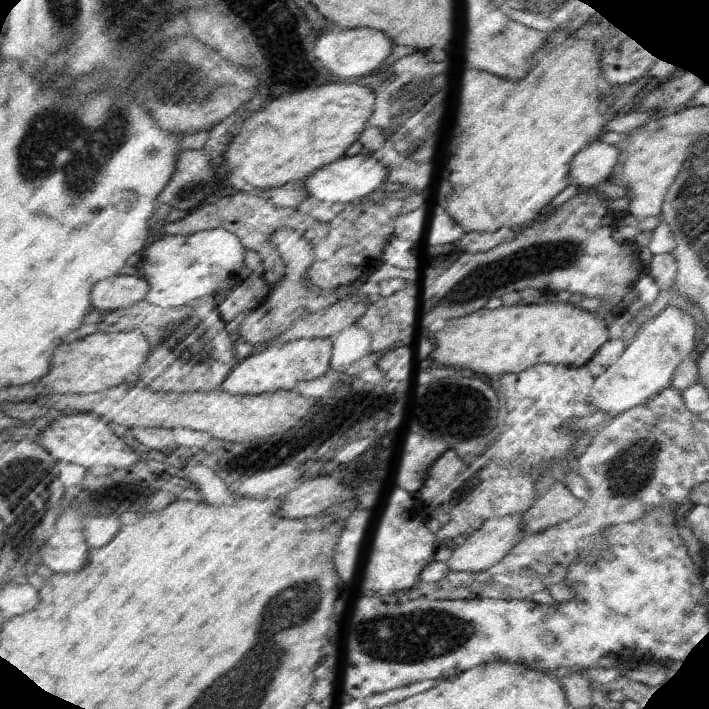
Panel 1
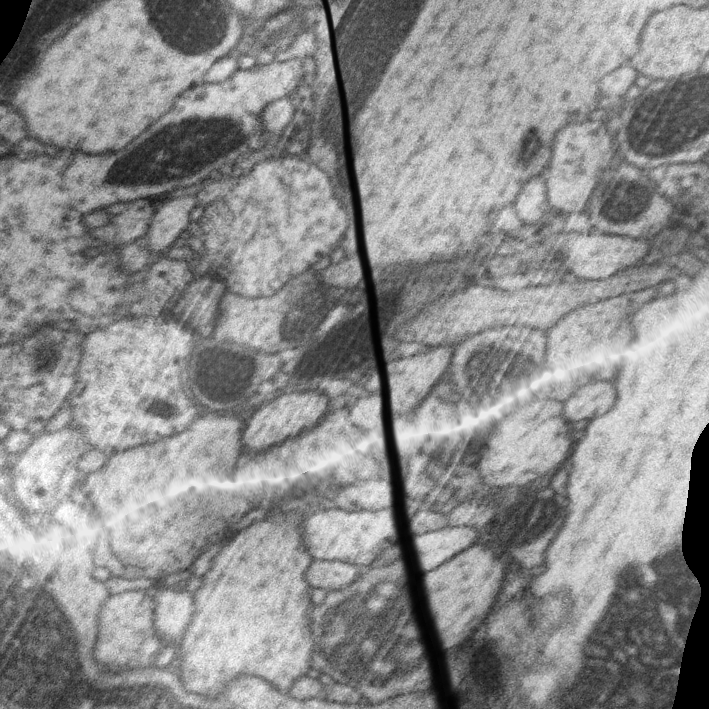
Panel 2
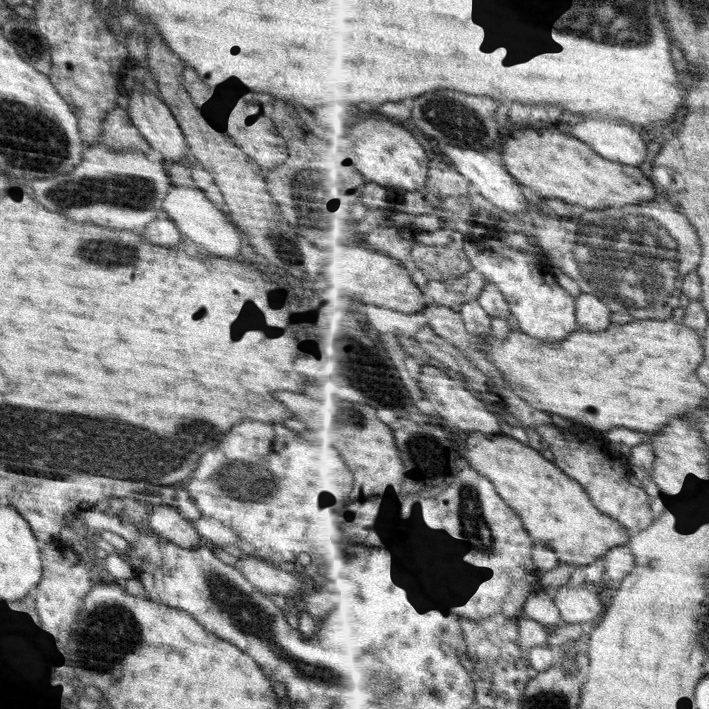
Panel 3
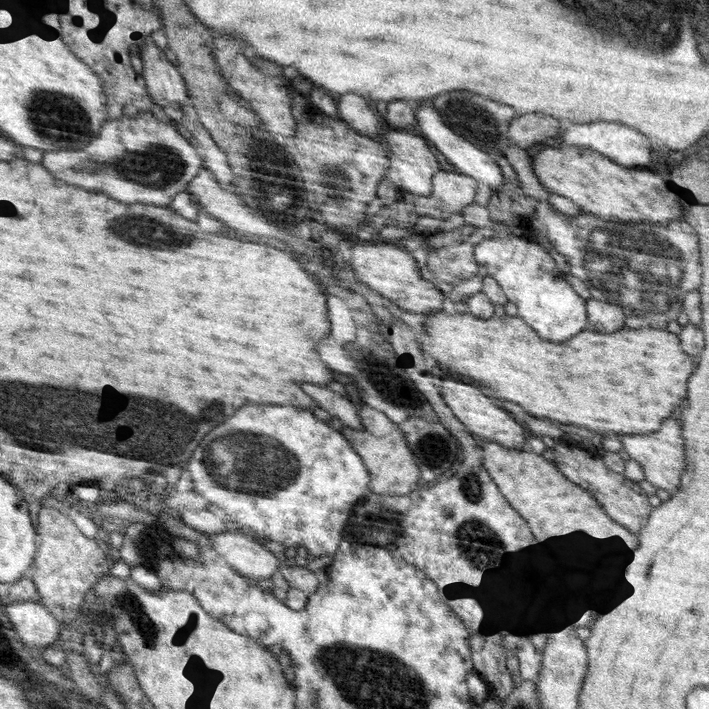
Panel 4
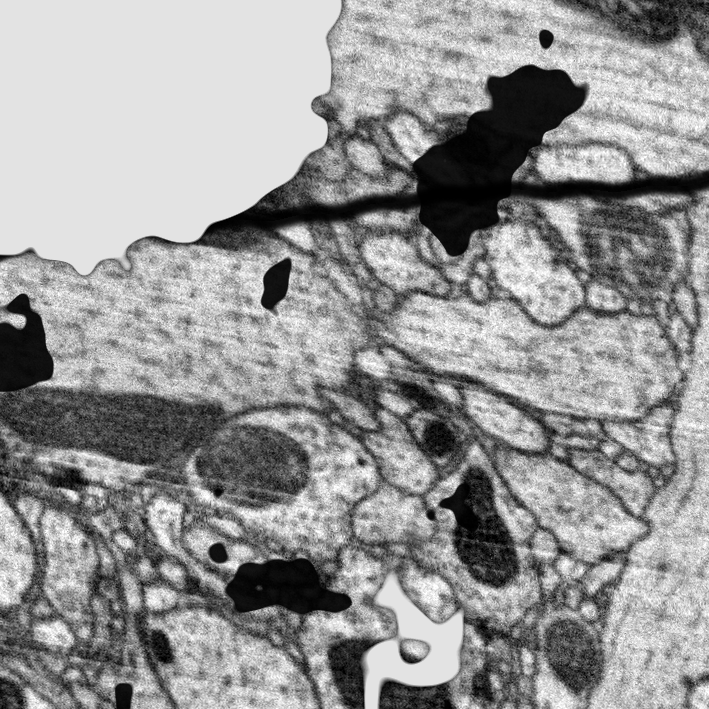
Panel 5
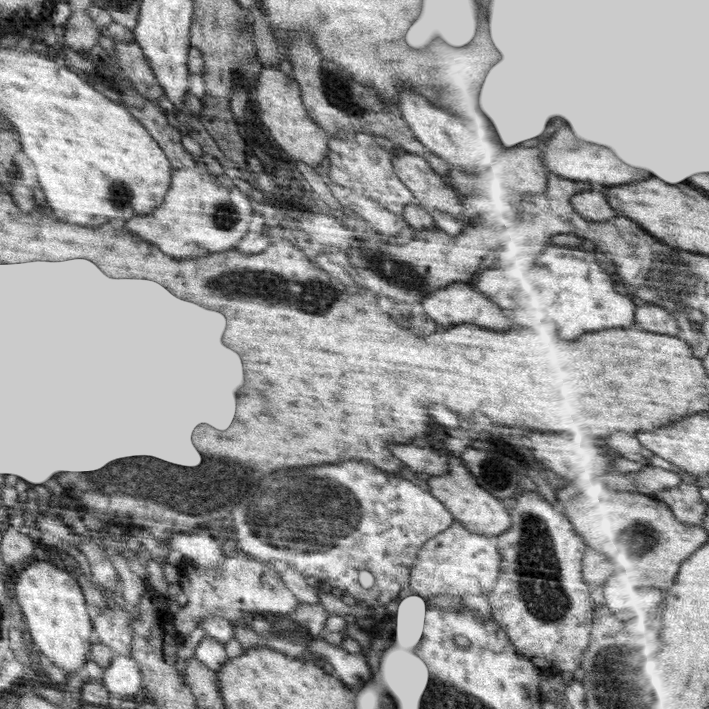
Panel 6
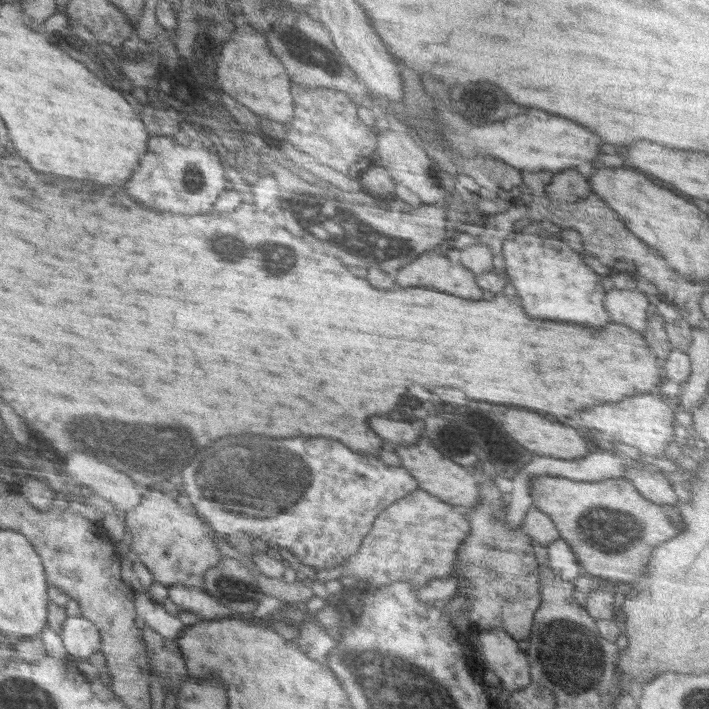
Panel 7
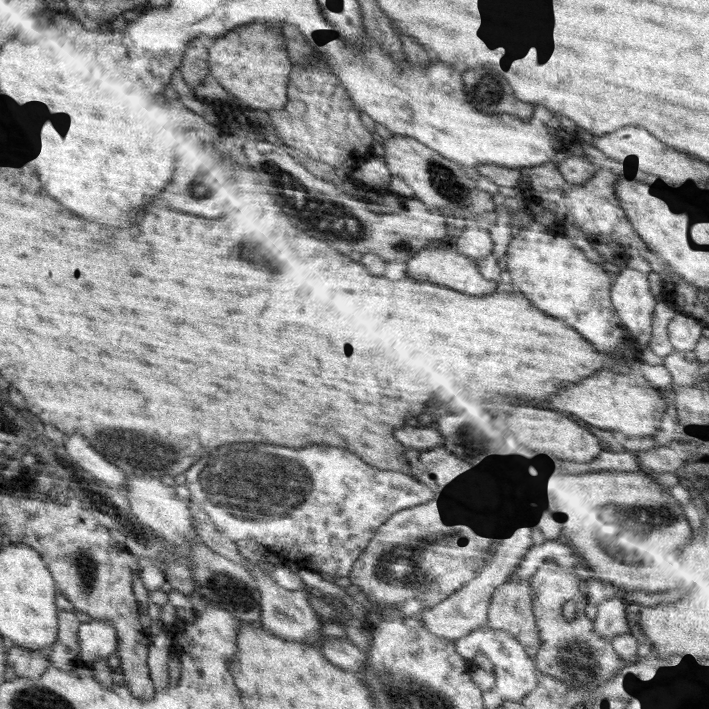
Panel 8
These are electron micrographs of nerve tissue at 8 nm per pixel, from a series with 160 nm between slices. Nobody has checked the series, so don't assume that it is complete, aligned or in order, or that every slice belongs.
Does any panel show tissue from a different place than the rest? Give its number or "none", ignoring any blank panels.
none

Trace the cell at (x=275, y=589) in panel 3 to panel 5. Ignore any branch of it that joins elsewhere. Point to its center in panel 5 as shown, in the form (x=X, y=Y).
(x=240, y=558)

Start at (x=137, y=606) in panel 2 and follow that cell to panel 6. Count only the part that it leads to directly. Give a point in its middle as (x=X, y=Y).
(x=691, y=444)

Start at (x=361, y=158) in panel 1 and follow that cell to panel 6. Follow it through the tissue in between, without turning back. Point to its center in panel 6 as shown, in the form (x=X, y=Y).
(x=446, y=137)

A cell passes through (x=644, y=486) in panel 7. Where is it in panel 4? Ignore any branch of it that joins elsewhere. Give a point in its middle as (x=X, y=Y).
(x=623, y=500)

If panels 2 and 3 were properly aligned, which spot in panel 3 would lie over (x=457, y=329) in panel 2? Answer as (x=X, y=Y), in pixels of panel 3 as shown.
(x=285, y=260)

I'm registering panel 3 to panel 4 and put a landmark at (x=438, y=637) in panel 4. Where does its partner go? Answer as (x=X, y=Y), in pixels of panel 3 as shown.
(x=444, y=636)

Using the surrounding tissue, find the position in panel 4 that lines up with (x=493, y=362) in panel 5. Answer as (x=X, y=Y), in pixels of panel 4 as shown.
(x=497, y=368)

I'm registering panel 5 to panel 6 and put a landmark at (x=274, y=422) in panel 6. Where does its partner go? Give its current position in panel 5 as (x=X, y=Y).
(x=226, y=369)

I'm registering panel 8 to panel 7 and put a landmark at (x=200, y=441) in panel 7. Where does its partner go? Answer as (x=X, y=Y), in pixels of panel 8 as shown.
(x=206, y=446)

